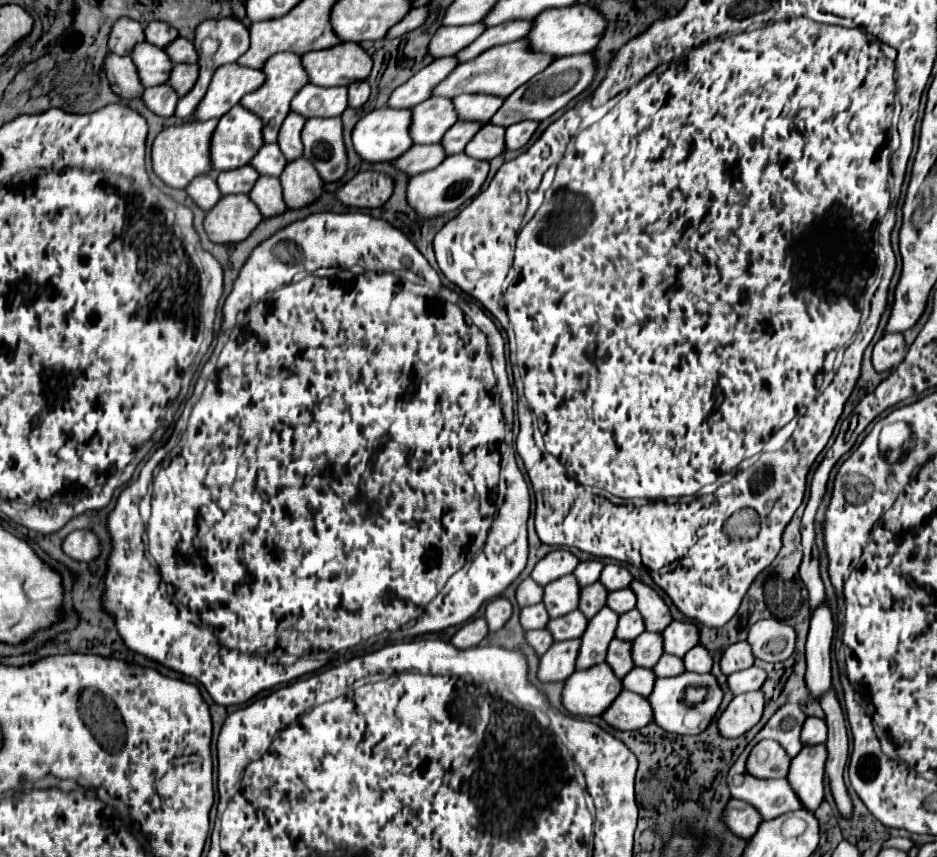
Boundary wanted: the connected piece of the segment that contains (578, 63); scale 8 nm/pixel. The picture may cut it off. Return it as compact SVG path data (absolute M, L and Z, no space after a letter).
M588 53L554 59L542 73L538 73L528 83L524 83L524 87L518 87L512 95L508 95L504 99L504 105L490 119L490 123L506 129L520 121L542 121L552 113L556 113L558 109L566 107L570 99L580 95L590 85L592 77L594 77L594 63L592 63L592 55Z

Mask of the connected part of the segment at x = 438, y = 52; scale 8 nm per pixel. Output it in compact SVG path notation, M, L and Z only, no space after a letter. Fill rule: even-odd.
M478 23L476 25L462 25L462 27L440 27L428 43L428 53L434 59L454 55L456 51L460 51L468 43L472 43L482 31L484 29L478 27Z

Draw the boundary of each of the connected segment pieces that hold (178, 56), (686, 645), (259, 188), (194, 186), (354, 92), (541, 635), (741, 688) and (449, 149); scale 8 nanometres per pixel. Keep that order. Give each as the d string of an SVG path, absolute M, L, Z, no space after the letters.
M178 37L172 43L168 43L164 51L172 59L172 63L196 63L196 49L188 39Z
M672 621L664 631L664 653L684 657L686 651L690 651L694 645L698 645L698 629L692 623L678 623Z
M260 175L258 181L254 183L252 191L248 193L248 197L256 203L256 207L260 209L260 213L266 215L276 215L276 211L284 211L284 199L282 199L282 187L280 181L276 177L268 177L268 175Z
M196 175L196 179L192 179L190 183L188 183L188 187L186 187L186 193L192 197L192 201L200 207L200 209L204 209L204 211L208 211L208 209L212 209L214 205L216 205L216 201L222 197L222 193L220 193L220 189L216 187L216 181L210 177L210 175Z
M366 79L350 83L348 85L348 103L350 103L350 107L360 107L362 103L366 103L368 93L370 93L370 87L368 87Z
M538 629L538 631L526 631L526 643L538 653L544 655L548 651L548 647L552 645L552 635L548 635L546 629Z
M748 667L740 673L728 675L728 687L732 695L742 695L748 691L758 691L766 681L766 671L760 667Z
M456 121L442 137L442 149L446 151L446 155L456 155L462 153L468 139L472 139L472 135L480 129L480 125L476 123L464 123L464 121Z

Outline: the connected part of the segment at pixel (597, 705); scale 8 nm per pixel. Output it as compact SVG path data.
M600 663L584 671L574 671L564 681L562 705L572 715L594 717L606 711L620 691L620 679L612 675L606 663Z

